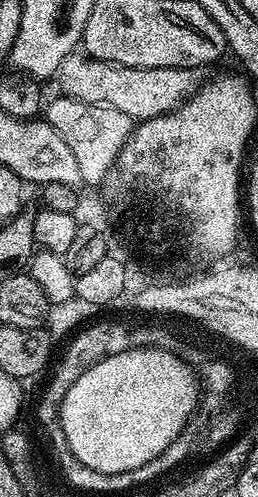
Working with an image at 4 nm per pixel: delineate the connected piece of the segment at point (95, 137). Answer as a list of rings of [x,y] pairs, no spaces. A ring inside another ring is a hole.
[[[53,100],[44,105],[43,116],[48,120],[49,125],[56,130],[71,146],[71,154],[75,154],[75,162],[79,162],[79,174],[81,175],[81,184],[102,185],[105,175],[109,170],[119,150],[127,142],[127,138],[133,133],[135,121],[127,114],[116,112],[114,108],[103,108],[100,106],[69,106],[73,108],[61,108],[57,100]]]

